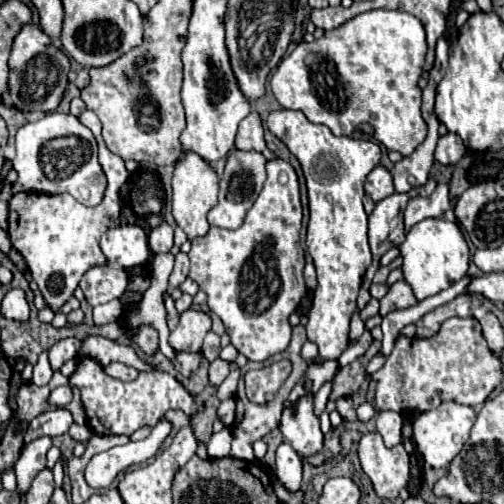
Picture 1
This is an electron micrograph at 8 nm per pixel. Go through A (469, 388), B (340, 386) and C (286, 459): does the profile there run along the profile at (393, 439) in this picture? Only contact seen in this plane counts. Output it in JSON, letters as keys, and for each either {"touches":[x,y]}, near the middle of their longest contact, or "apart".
{"A":{"touches":[392,410]},"B":"apart","C":"apart"}

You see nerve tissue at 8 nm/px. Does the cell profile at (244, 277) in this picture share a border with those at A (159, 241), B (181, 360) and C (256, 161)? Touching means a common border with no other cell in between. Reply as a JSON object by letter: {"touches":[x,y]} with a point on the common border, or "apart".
{"A":"apart","B":"apart","C":{"touches":[250,206]}}

